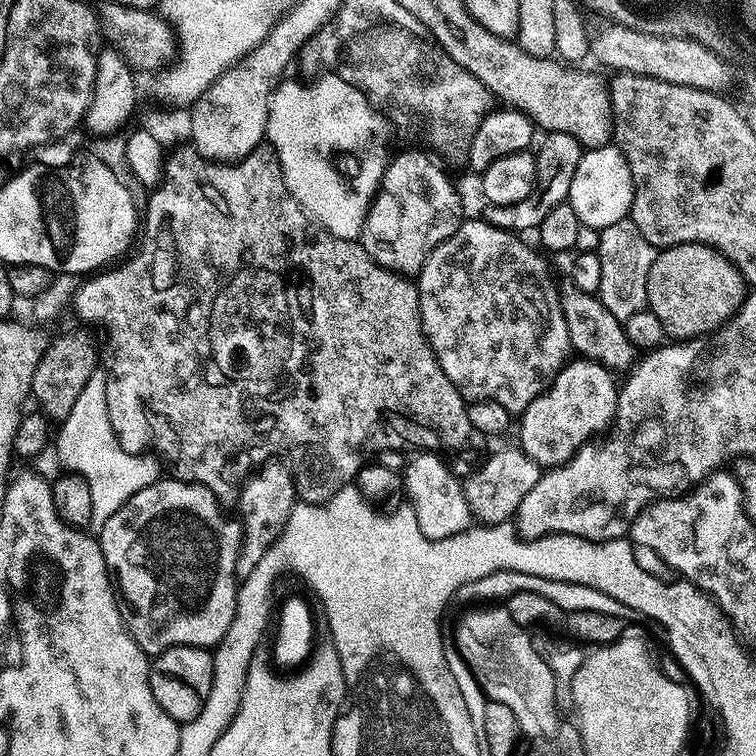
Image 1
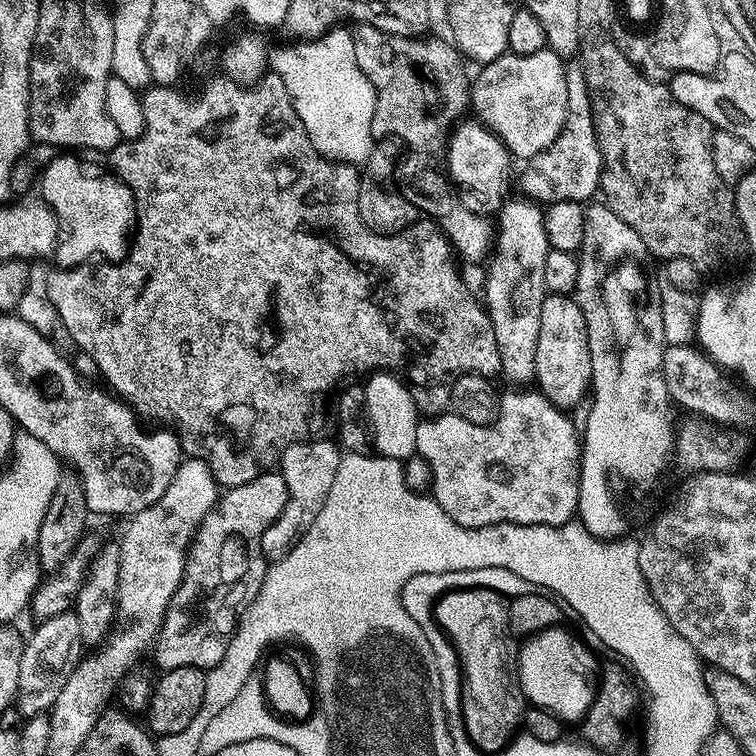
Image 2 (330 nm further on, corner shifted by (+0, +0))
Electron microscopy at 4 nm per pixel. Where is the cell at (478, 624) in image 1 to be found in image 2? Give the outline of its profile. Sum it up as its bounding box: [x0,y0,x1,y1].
[434,588,526,753]

